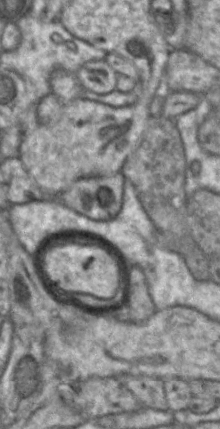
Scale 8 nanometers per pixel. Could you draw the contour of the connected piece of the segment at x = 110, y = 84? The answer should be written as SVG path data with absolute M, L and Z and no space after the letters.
M106 60L86 62L76 75L85 90L97 94L108 94L116 89L117 73Z

